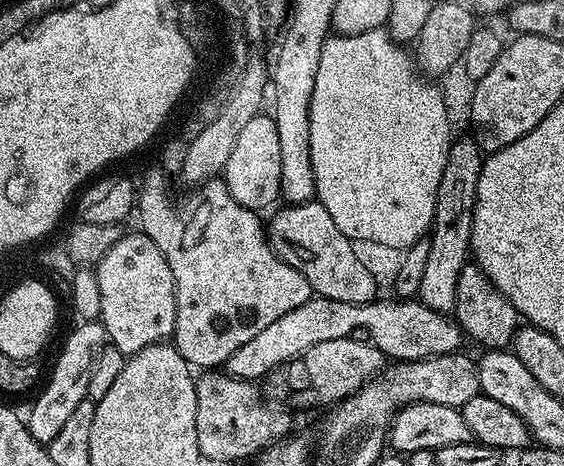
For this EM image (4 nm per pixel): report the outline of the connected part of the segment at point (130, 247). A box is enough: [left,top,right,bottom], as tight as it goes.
[94,230,176,358]

